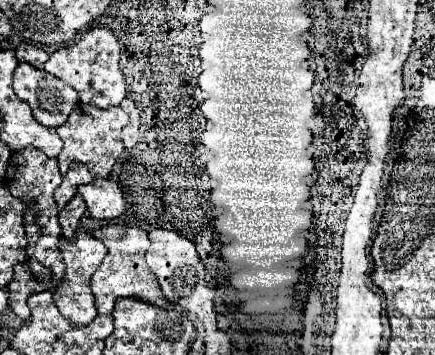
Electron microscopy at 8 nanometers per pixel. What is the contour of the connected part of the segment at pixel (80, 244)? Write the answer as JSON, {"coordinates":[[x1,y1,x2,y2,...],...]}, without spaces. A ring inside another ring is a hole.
{"coordinates":[[80,231,76,233,74,239,64,239,60,235,60,253,64,257,66,273,54,287,54,303,66,321,84,327,98,315,94,307,94,295,90,291,90,277,96,271,96,267,102,263,102,259,106,257,106,247,98,239,94,239,90,233]]}

